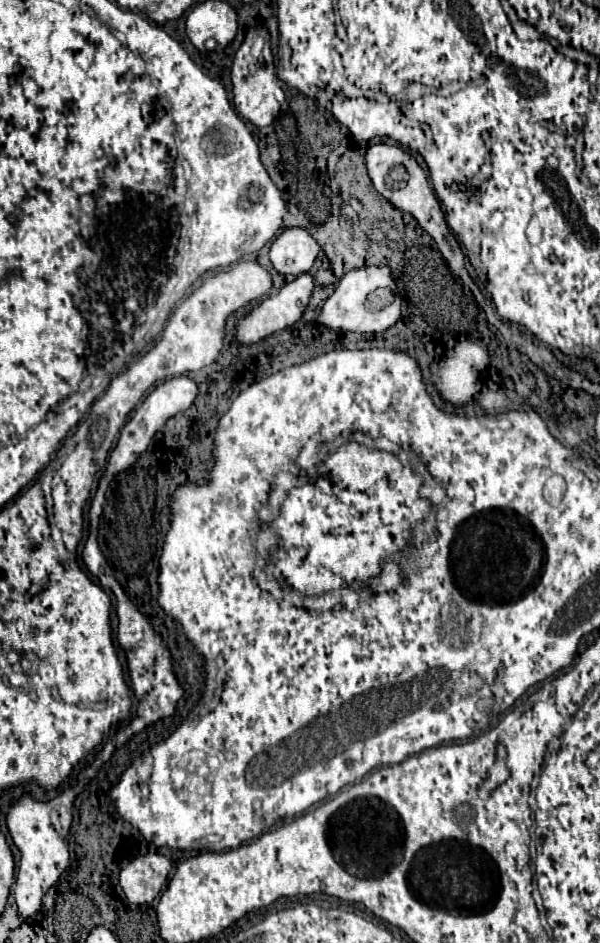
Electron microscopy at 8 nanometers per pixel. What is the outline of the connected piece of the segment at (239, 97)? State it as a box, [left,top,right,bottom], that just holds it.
[231,27,285,127]

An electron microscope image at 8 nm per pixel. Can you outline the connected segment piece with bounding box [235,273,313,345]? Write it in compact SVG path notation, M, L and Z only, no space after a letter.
M299 275L295 281L283 285L283 289L271 297L267 297L263 303L259 303L255 309L251 309L249 313L245 313L243 317L237 319L235 323L235 341L241 343L241 345L253 345L261 339L265 339L267 335L275 333L275 331L281 331L285 327L291 327L295 321L301 319L307 303L309 303L309 297L311 297L311 291L313 291L313 279L311 275Z

